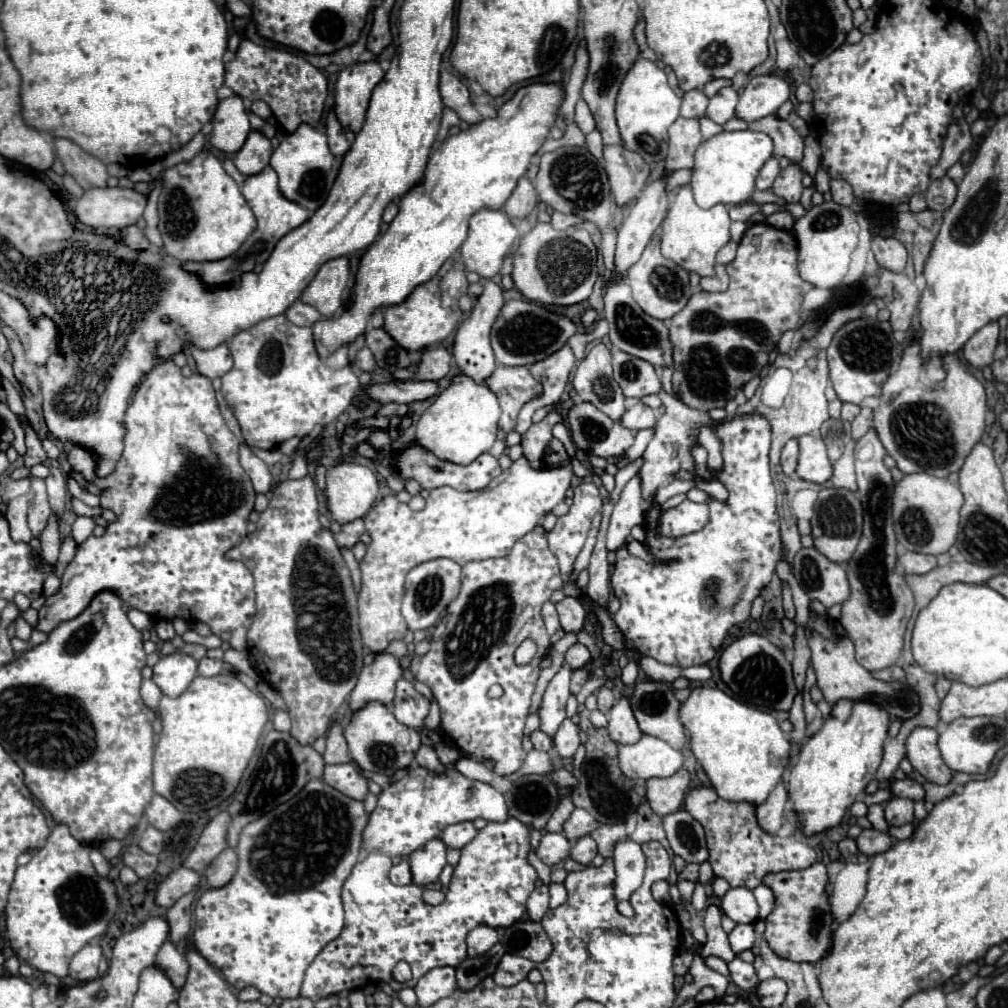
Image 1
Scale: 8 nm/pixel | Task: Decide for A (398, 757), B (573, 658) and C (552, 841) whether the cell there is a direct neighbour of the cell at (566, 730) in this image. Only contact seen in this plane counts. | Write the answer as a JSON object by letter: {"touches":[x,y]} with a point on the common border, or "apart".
{"A":"apart","B":"apart","C":"apart"}

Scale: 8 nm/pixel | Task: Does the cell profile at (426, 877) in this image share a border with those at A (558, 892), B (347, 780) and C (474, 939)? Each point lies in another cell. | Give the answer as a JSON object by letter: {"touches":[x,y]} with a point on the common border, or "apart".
{"A":"apart","B":"apart","C":"apart"}

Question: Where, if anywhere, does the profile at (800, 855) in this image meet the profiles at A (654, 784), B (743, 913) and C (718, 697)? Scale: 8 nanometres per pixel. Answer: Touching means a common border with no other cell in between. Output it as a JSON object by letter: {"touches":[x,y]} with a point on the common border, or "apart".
{"A":{"touches":[685,796]},"B":{"touches":[742,886]},"C":{"touches":[731,801]}}

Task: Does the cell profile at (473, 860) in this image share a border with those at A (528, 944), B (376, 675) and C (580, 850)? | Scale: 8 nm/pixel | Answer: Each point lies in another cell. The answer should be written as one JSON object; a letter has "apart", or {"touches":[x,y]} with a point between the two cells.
{"A":{"touches":[512,924]},"B":"apart","C":"apart"}

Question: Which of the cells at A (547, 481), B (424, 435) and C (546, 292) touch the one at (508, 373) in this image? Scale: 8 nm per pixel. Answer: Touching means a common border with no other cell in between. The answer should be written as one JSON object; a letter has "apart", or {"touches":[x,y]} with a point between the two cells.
{"A":"apart","B":{"touches":[494,393]},"C":"apart"}

